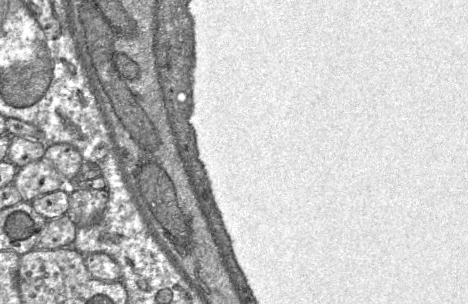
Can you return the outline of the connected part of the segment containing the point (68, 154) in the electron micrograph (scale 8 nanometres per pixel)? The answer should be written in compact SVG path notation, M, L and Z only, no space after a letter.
M67 143L46 144L45 157L65 182L76 180L83 162L80 153Z

